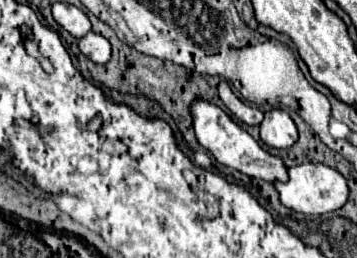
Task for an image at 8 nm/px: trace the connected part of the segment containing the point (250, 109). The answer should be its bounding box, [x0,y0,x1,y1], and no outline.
[217,80,263,126]

